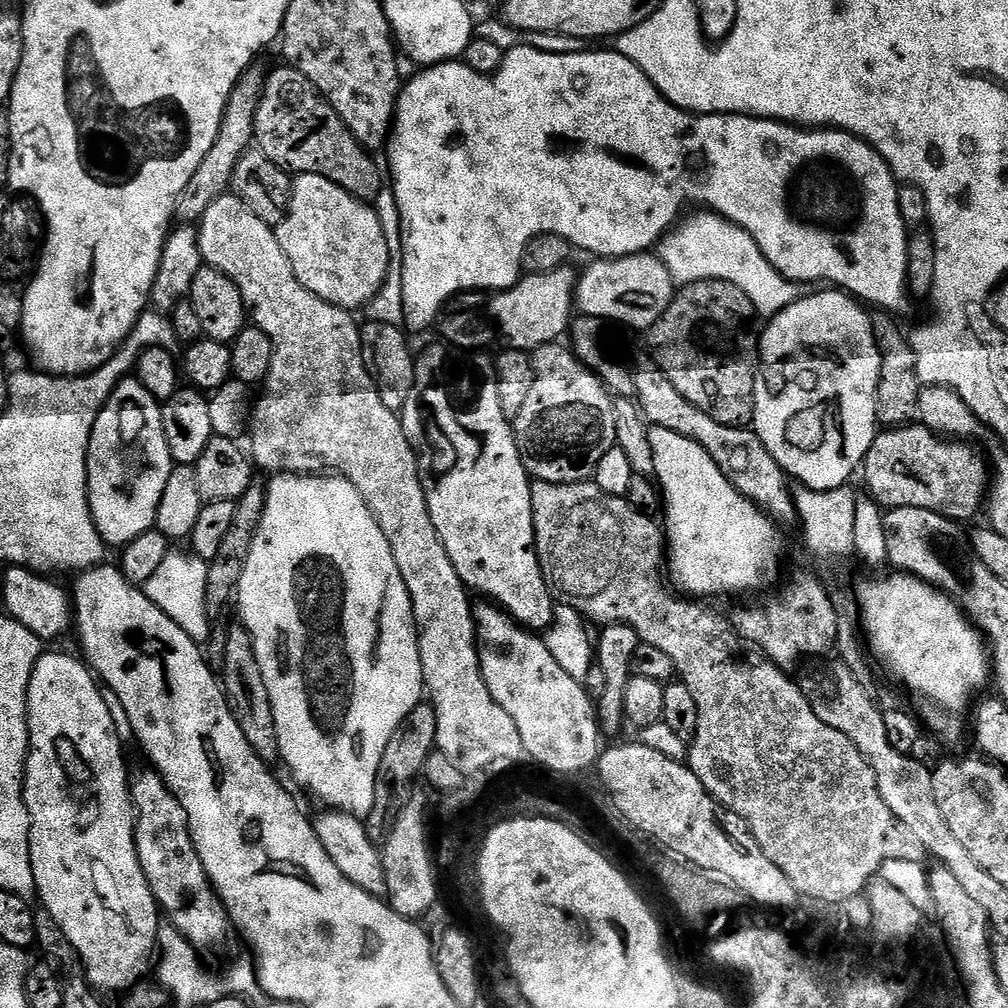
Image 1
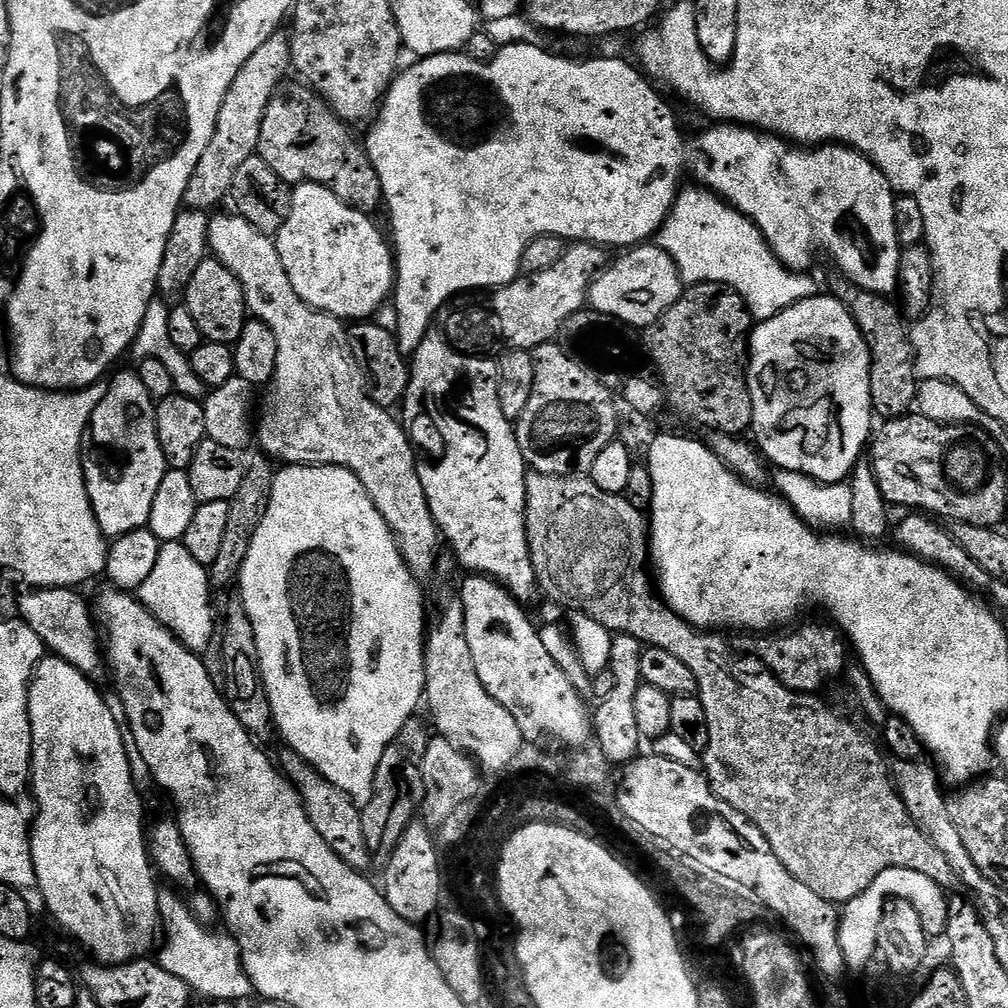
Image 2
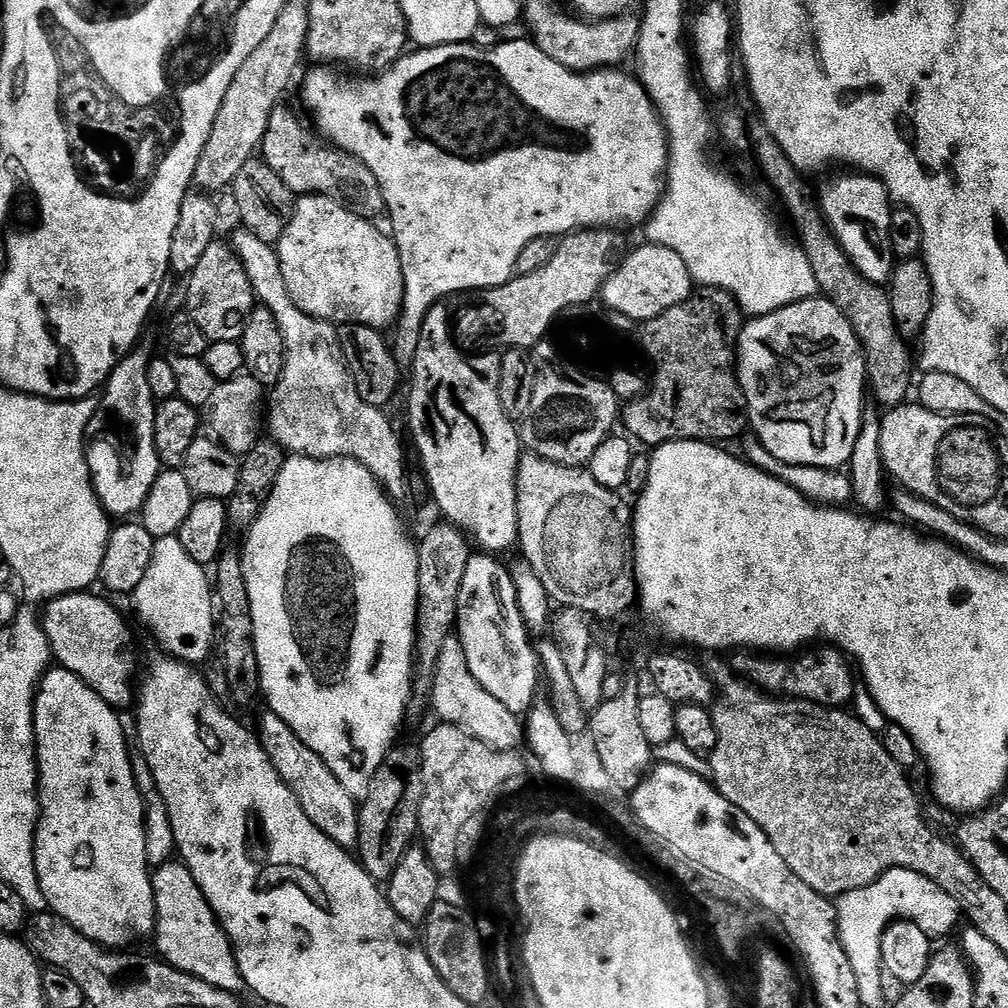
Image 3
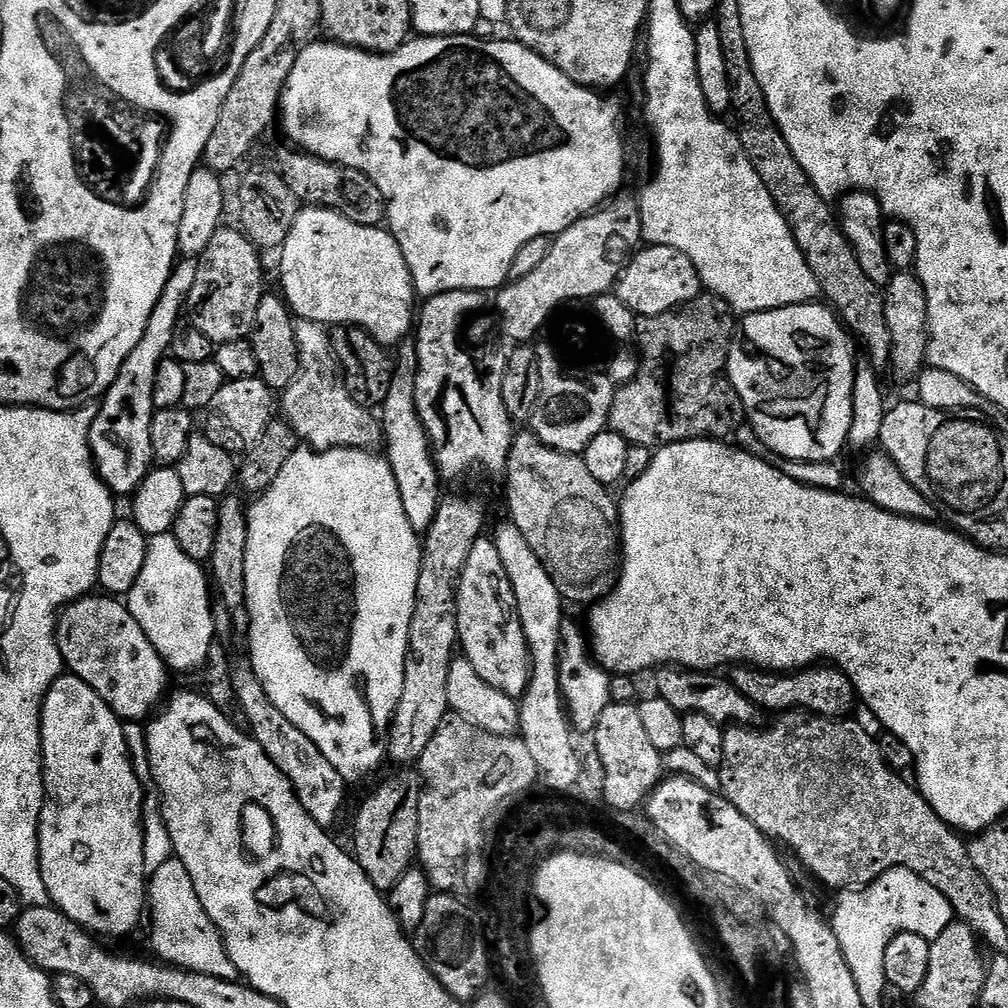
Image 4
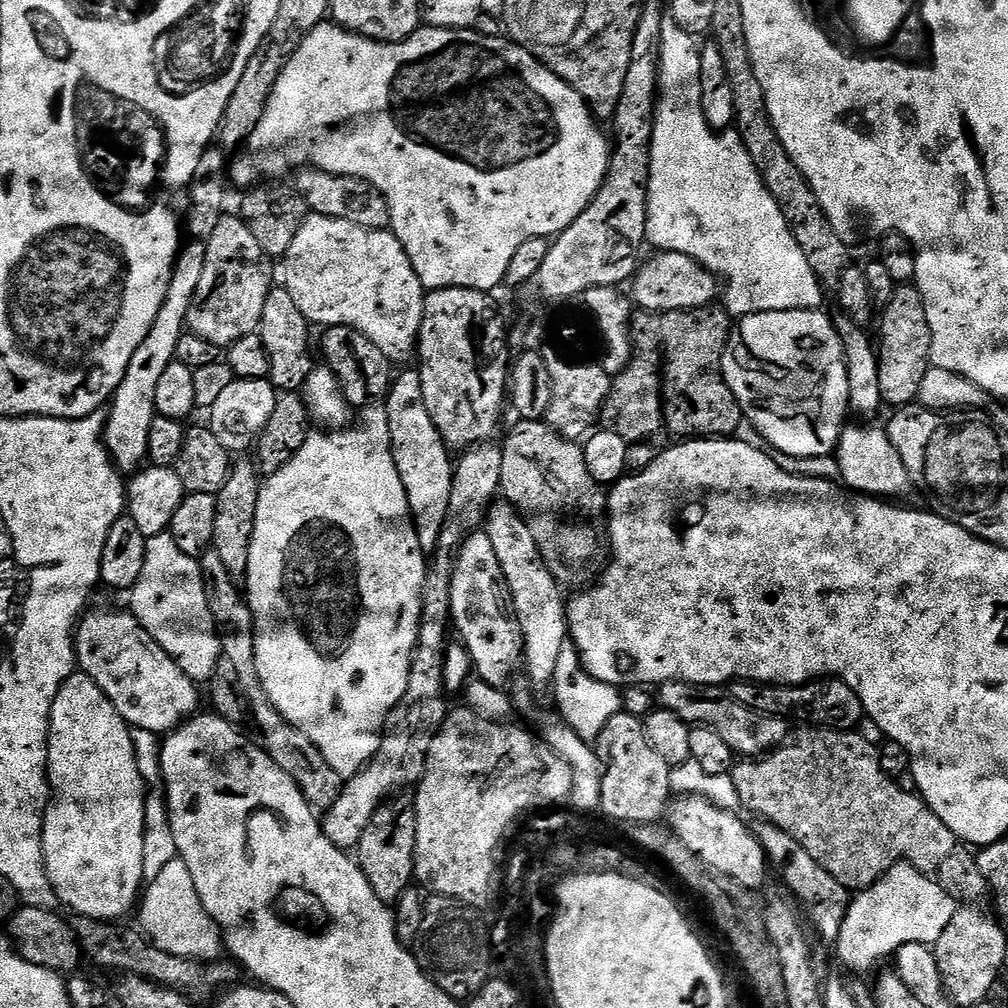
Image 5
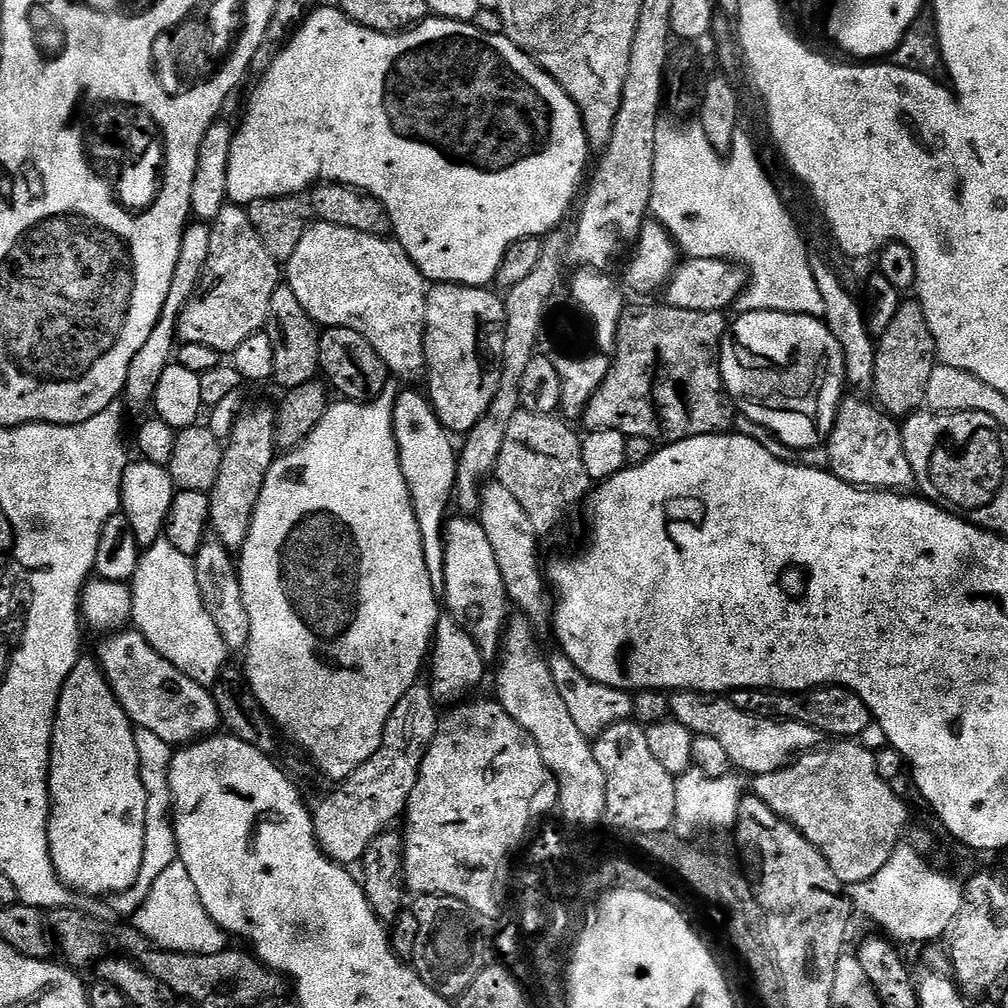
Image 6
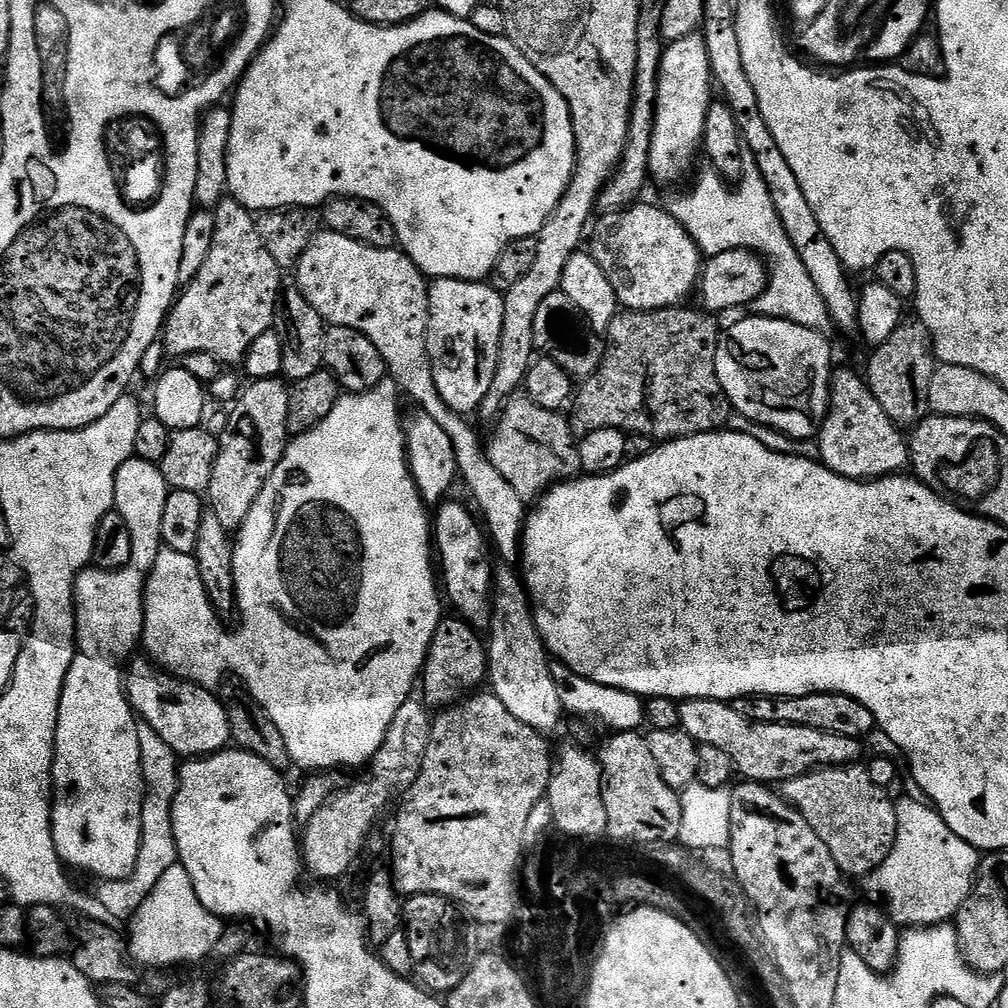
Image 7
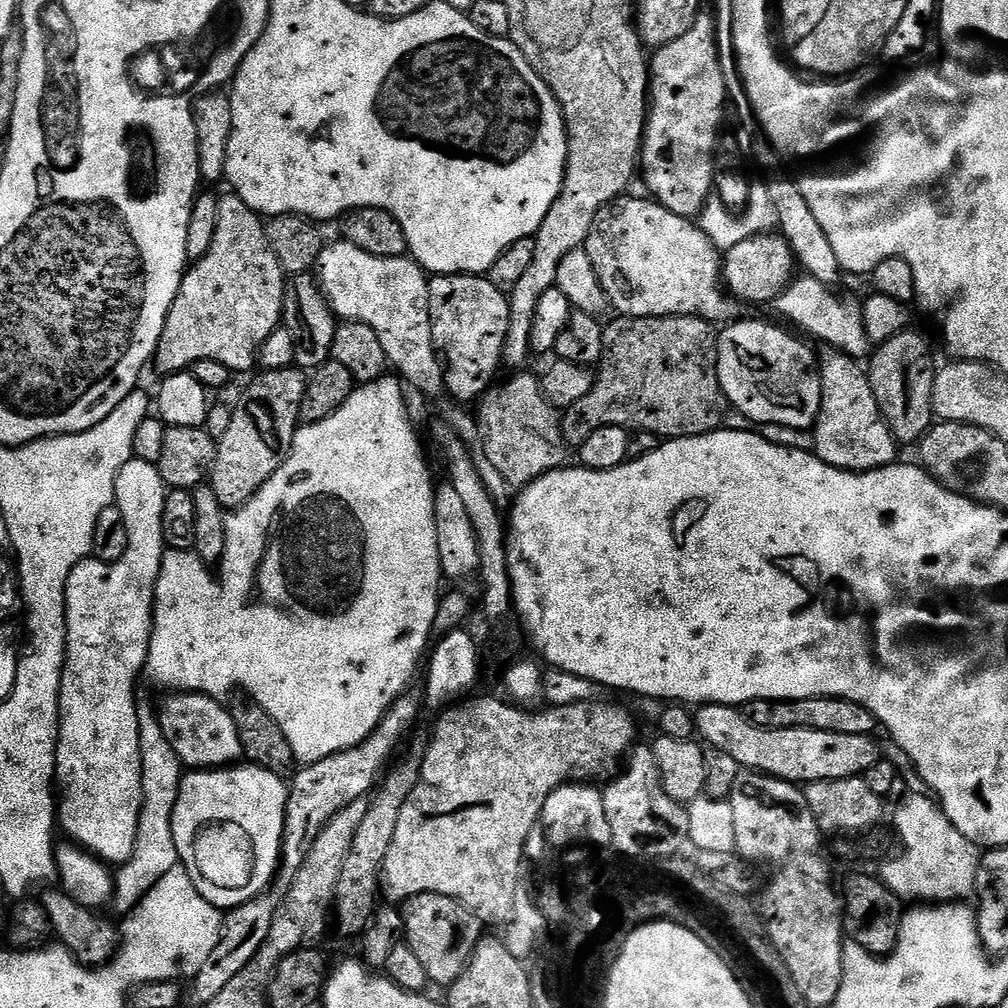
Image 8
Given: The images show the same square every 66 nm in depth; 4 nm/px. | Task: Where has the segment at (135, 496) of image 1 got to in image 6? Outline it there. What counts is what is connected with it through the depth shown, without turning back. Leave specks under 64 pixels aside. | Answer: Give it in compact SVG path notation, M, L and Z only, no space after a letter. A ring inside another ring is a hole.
M192 222L182 234L182 246L178 250L178 266L174 266L174 278L170 278L170 294L166 294L166 306L162 306L162 314L150 330L150 338L146 338L142 350L134 354L134 362L130 362L130 374L126 378L123 395L136 408L148 408L154 398L154 390L158 390L158 382L162 379L162 370L173 363L174 353L178 347L176 327L182 310L190 302L190 298L200 285L204 273L204 257L206 255L206 228L203 223Z

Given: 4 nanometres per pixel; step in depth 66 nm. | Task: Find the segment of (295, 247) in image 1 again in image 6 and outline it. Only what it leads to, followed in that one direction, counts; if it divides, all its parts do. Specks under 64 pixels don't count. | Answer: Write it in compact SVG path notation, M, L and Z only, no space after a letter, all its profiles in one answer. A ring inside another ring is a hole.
M313 223L302 242L298 242L298 250L286 261L286 283L294 290L302 310L306 310L318 326L358 330L358 334L378 350L378 358L386 362L389 373L397 381L416 382L412 380L425 375L424 331L429 285L399 240L362 234L333 224Z

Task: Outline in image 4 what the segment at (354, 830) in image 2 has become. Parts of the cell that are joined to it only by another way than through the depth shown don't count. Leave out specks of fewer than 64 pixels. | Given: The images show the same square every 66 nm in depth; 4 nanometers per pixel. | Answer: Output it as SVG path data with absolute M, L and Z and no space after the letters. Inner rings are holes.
M244 658L232 664L232 685L235 703L238 708L240 704L247 731L256 739L258 746L266 750L266 758L270 758L270 762L274 762L274 766L278 766L278 770L282 770L282 774L291 782L298 802L302 802L302 810L306 810L306 814L310 814L318 826L331 829L331 824L339 818L344 808L346 781L342 774L338 774L338 770L330 766L326 754L322 754L322 750L318 750L318 746L314 746L314 742L310 742L310 738L306 738L306 734L302 734L302 730L298 730L298 726L294 726L294 722L290 722L290 718L278 710L278 706L274 706L274 702L270 702L262 682L252 669L251 659Z

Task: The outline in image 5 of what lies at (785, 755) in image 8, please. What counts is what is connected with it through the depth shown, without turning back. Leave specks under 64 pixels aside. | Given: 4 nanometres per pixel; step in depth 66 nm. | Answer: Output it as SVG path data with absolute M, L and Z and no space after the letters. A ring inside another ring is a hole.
M671 680L659 685L659 703L670 714L678 714L682 722L689 726L701 724L710 730L714 730L730 746L733 753L744 758L759 758L771 753L772 749L779 748L790 736L789 721L779 716L763 716L760 712L750 710L742 706L728 695L727 691L720 686L701 686L682 682L681 680Z

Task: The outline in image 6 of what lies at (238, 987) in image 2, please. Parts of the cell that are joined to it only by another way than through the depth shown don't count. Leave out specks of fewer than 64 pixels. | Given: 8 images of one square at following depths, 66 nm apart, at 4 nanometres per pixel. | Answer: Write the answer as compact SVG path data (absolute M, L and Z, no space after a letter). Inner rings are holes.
M179 858L150 886L150 894L146 894L146 902L136 912L134 923L148 941L171 952L218 954L226 948L224 929L217 926L206 906L202 906L194 881Z

